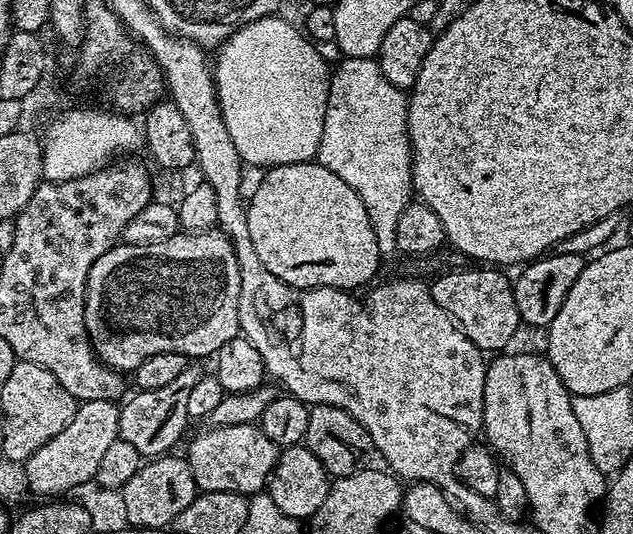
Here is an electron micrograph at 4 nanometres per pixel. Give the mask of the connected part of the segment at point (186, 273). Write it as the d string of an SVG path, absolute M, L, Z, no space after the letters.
M208 229L205 231L193 231L190 233L180 233L169 237L163 241L150 243L149 245L133 245L131 243L120 242L111 247L97 261L93 261L93 269L89 269L87 278L87 288L85 289L85 305L83 306L83 317L85 319L85 329L91 342L91 348L95 351L95 356L107 367L112 367L120 373L134 373L137 365L145 357L153 357L153 353L181 353L186 355L188 360L199 361L214 356L216 351L225 345L225 341L233 341L240 334L239 330L239 298L241 297L241 273L237 265L235 250L231 240L218 229Z

